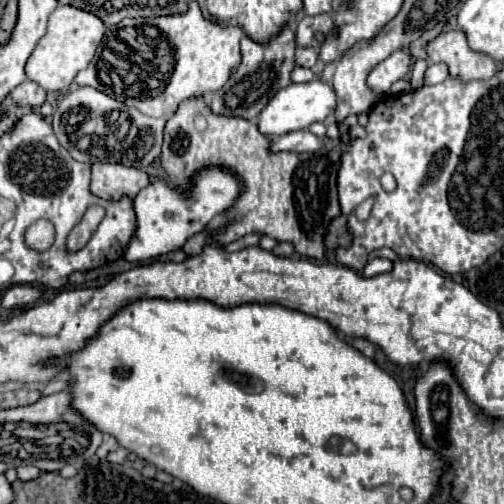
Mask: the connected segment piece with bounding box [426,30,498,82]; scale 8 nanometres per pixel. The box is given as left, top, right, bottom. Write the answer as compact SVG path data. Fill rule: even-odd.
M448 30L426 44L430 62L444 62L450 68L450 76L464 82L488 80L496 74L496 62L484 54L474 52L468 46L468 38L462 30Z

